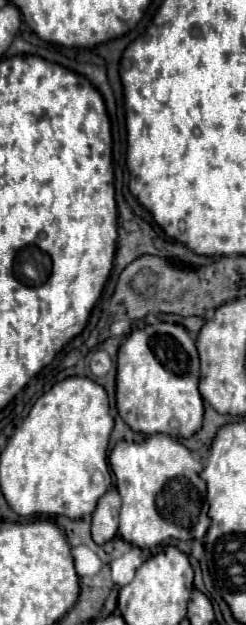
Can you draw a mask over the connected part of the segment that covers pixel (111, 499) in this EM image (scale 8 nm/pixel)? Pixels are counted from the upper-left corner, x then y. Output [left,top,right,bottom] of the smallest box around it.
[91,487,121,545]

